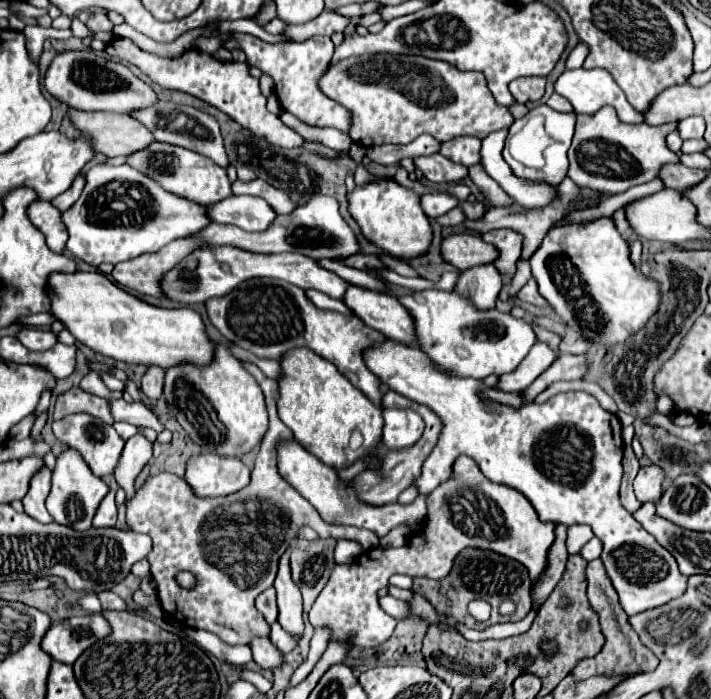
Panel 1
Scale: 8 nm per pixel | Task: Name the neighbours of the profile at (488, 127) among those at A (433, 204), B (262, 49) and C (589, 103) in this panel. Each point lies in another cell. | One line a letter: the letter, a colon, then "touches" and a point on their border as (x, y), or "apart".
A: apart
B: touches (333, 100)
C: apart

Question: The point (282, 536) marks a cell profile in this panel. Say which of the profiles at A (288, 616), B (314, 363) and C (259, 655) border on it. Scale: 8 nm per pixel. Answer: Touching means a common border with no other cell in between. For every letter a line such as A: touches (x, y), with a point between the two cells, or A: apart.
A: touches (277, 567)
B: touches (278, 413)
C: touches (257, 637)

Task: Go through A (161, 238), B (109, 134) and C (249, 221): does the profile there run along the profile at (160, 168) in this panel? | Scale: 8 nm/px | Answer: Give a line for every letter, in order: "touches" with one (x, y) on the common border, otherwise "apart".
A: touches (165, 188)
B: touches (141, 150)
C: touches (220, 200)

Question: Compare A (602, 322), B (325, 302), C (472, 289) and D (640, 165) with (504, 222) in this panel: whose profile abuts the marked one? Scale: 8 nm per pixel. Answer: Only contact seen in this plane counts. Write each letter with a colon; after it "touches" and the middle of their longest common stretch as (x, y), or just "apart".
A: touches (540, 243)
B: apart
C: apart
D: touches (574, 181)

